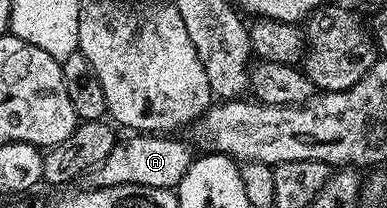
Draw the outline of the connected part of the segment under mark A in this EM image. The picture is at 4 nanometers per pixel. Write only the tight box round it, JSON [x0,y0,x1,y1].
[87,135,194,190]

